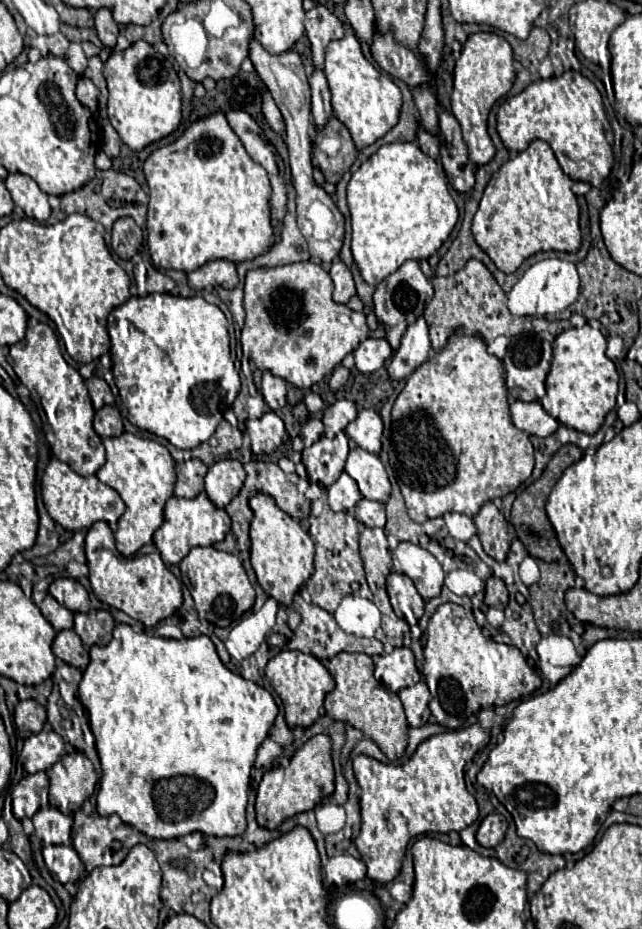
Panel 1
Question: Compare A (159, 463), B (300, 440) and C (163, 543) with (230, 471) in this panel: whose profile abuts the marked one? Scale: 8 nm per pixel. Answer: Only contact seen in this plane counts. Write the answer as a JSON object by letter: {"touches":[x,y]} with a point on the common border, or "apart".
{"A":"apart","B":"apart","C":{"touches":[212,501]}}

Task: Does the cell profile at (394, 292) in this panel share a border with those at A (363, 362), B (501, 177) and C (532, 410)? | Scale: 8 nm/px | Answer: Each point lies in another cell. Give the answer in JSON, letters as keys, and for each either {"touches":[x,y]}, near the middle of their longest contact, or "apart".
{"A":{"touches":[389,343]},"B":"apart","C":"apart"}

